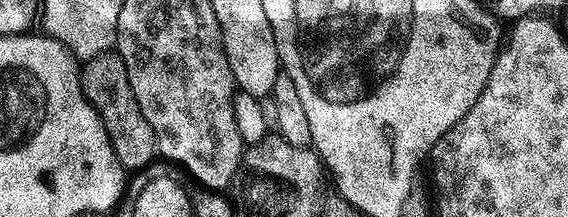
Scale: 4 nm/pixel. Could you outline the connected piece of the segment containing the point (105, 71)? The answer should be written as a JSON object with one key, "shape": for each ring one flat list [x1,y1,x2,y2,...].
{"shape":[[112,50,84,59,79,70,79,81,85,98,91,103,93,110,97,110,105,126,105,134,109,134,117,162,121,162,124,170,146,168,157,156,153,126,145,122,141,106,137,106,137,98,133,98,133,86,129,86,129,74,119,53]]}

